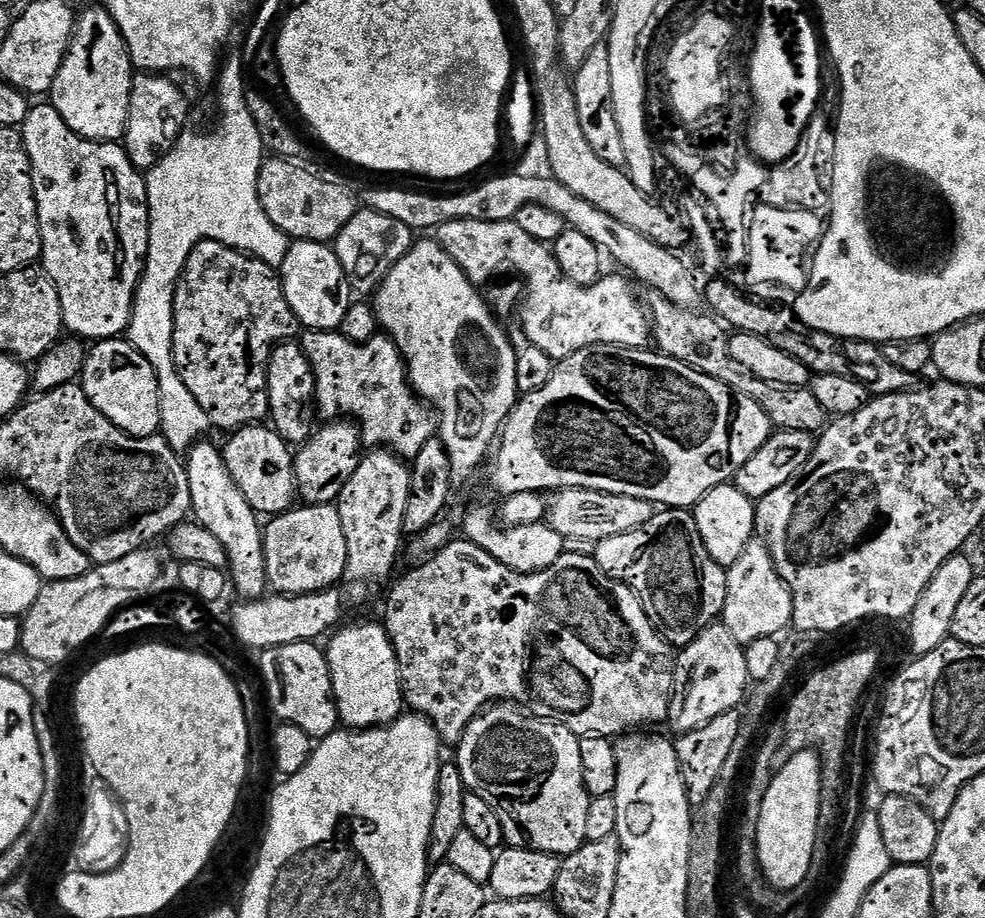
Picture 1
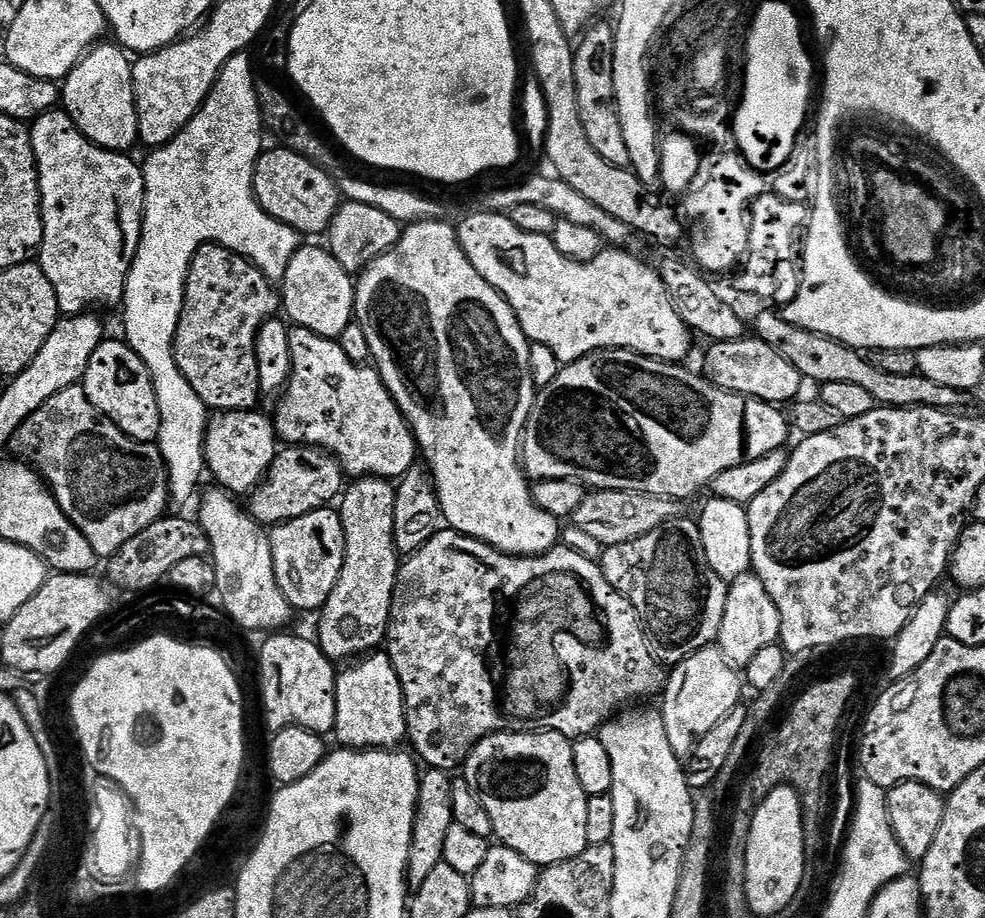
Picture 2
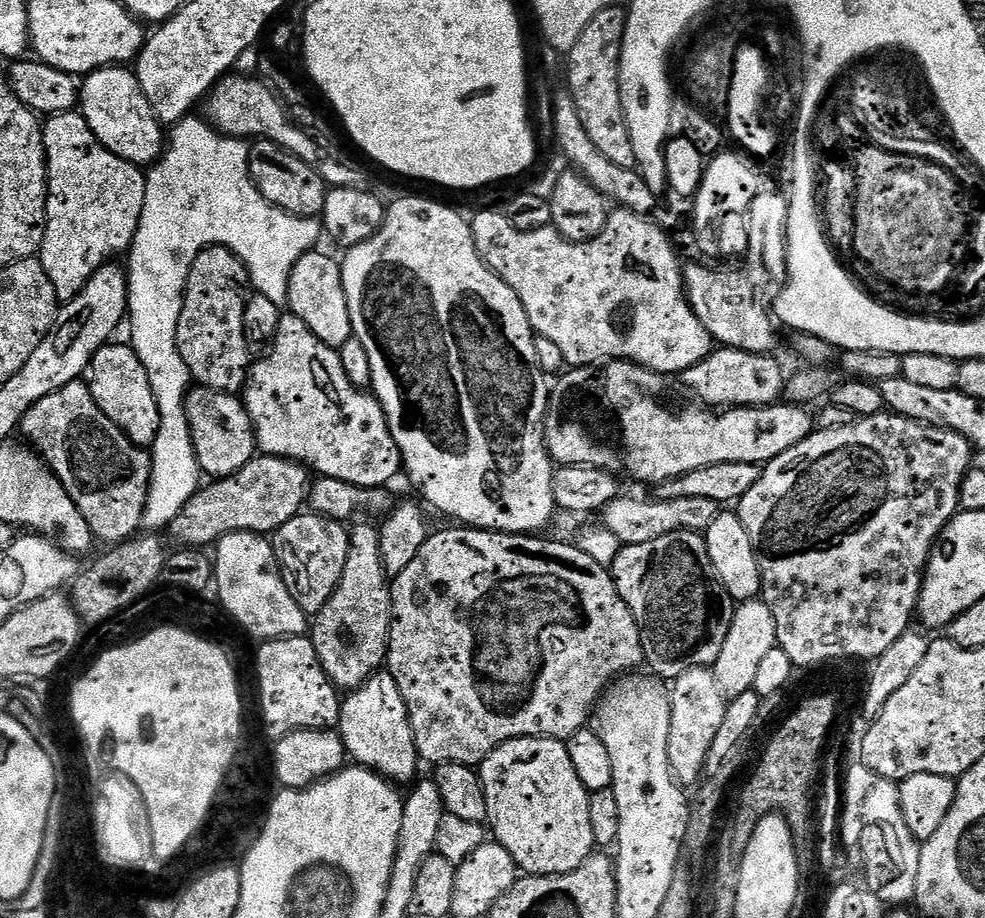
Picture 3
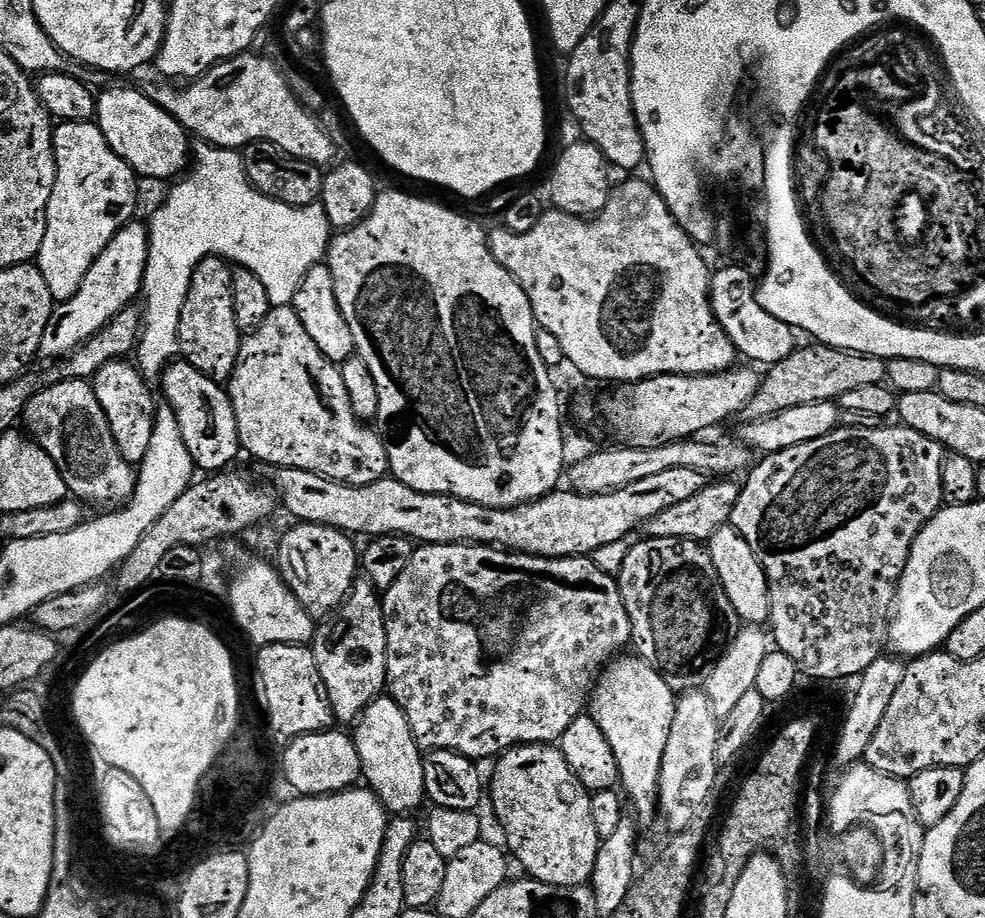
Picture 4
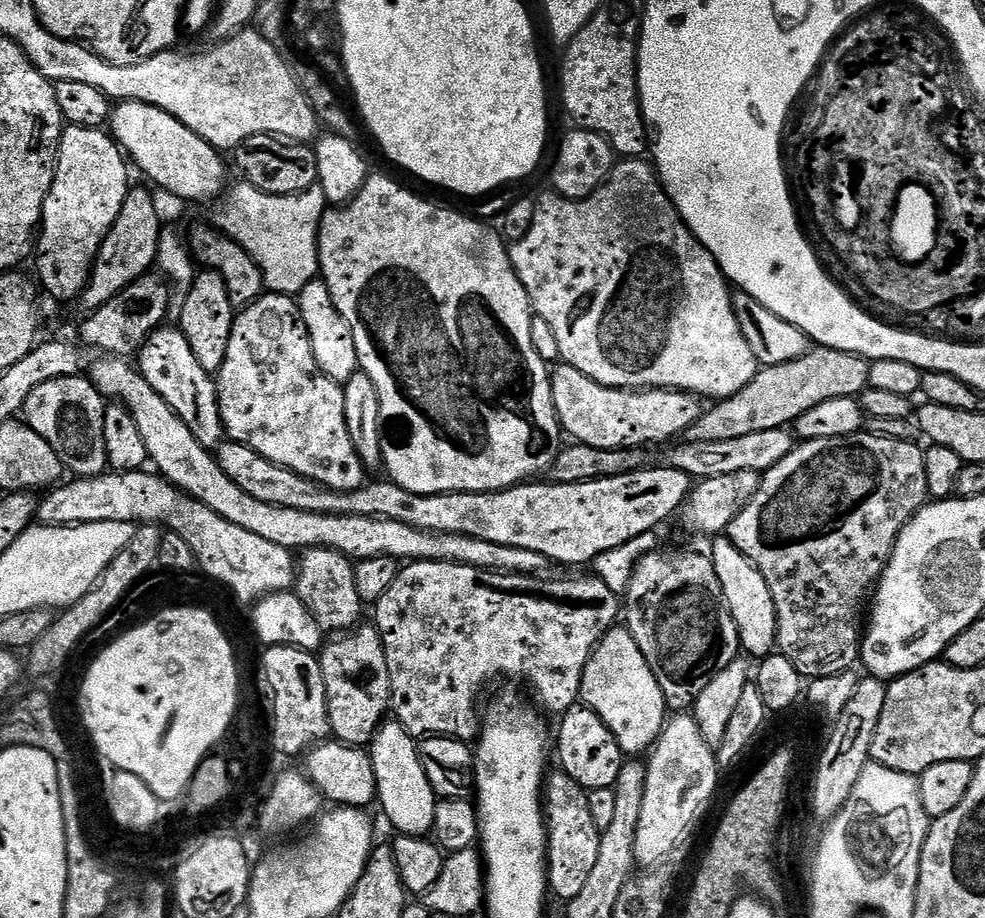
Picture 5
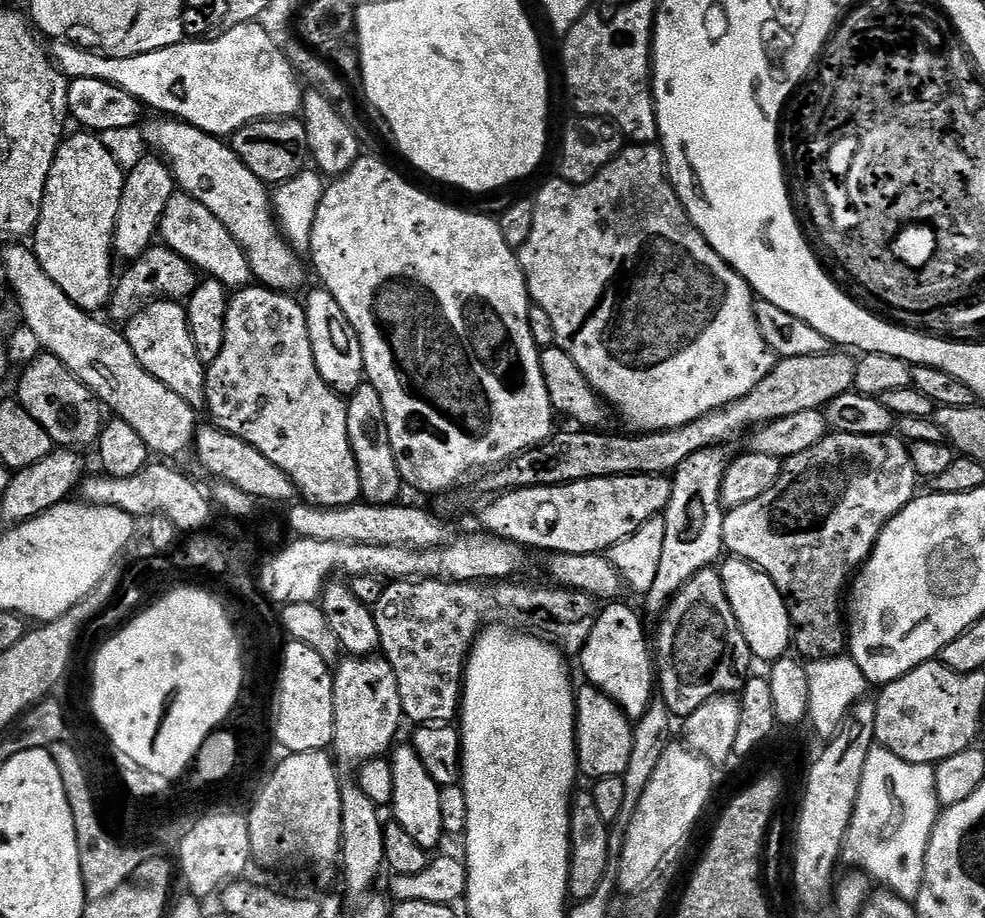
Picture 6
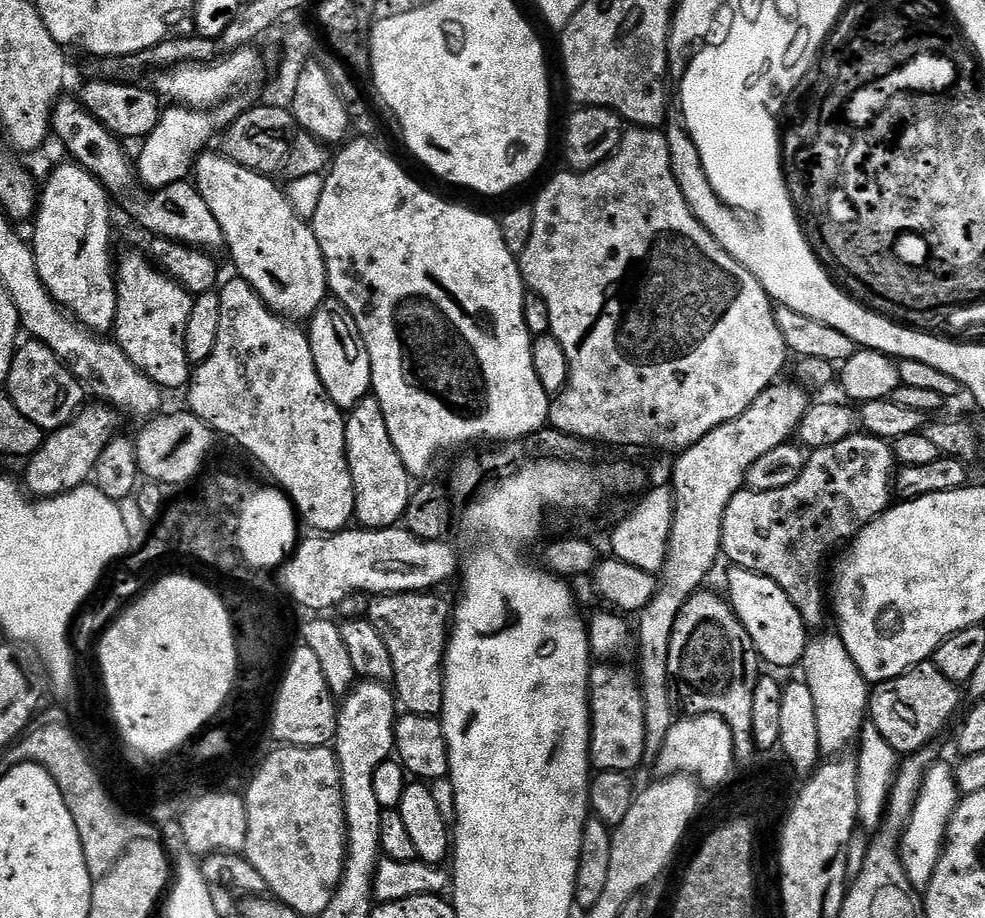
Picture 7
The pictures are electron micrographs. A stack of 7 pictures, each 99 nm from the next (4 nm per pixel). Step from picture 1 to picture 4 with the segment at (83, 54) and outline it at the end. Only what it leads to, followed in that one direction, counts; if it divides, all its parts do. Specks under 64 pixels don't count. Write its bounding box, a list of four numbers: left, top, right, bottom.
[95,88,190,181]

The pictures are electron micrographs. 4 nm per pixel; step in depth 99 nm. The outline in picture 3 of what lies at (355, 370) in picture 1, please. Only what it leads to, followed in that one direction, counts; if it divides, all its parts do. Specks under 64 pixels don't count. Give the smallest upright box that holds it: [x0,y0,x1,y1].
[242,315,401,488]

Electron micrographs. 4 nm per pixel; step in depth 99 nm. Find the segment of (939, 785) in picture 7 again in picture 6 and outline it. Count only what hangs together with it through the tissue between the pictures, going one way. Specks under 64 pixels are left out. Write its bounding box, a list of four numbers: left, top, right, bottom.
[855,759,942,902]

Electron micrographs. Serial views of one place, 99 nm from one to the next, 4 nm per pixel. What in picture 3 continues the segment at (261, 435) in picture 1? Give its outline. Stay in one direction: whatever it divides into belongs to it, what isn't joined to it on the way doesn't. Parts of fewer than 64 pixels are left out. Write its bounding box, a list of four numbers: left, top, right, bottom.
[184,386,257,477]

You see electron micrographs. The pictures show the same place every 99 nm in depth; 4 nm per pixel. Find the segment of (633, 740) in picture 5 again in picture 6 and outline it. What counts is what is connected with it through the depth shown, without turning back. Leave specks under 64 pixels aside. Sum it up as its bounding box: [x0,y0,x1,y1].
[578,602,654,722]

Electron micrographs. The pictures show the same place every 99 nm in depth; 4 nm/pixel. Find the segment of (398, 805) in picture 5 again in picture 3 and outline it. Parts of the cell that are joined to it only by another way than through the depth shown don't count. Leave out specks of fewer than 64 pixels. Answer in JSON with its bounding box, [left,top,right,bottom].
[338,670,418,786]

